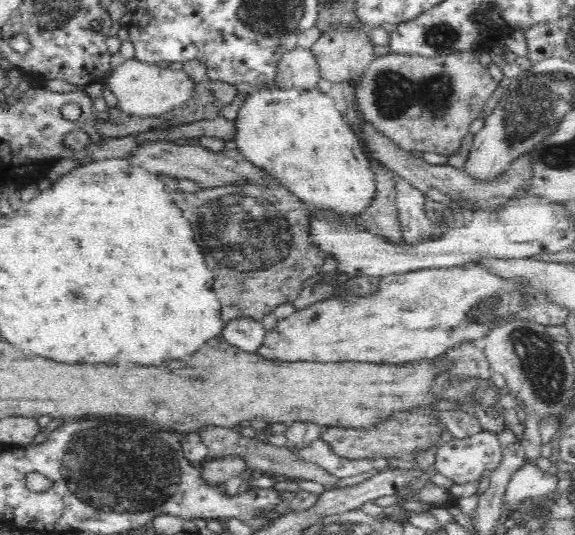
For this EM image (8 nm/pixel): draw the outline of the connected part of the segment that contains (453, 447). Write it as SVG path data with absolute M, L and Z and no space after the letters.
M484 434L453 438L441 445L435 454L434 467L436 472L462 484L478 480L484 470L493 471L500 459L498 437Z

